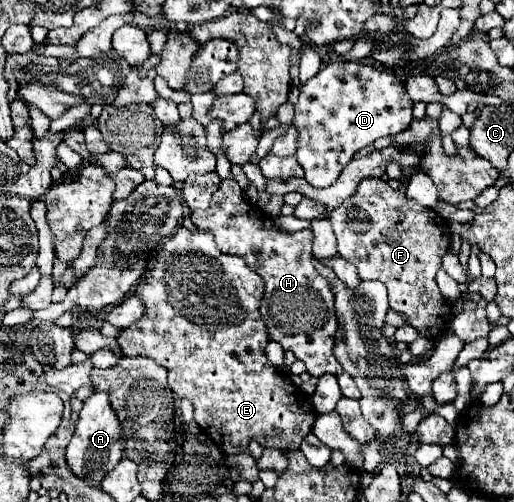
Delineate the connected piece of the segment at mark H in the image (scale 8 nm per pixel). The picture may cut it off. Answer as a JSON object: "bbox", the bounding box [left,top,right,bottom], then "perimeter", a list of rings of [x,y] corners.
{"bbox":[191,180,341,376],"perimeter":[[[221,180],[219,190],[211,198],[211,206],[207,210],[193,210],[191,222],[203,232],[213,232],[221,252],[241,256],[247,266],[263,278],[265,292],[259,312],[271,340],[303,360],[311,376],[339,374],[341,364],[333,354],[337,332],[333,292],[329,282],[315,268],[311,254],[313,232],[301,230],[295,234],[281,234],[267,214],[241,196],[241,188],[235,180]]]}

